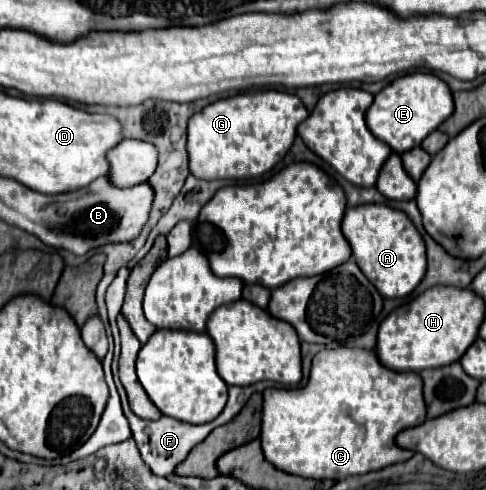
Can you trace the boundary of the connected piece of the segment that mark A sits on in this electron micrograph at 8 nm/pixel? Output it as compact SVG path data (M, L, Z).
M358 205L346 209L342 219L342 233L352 247L352 255L358 267L372 279L372 285L384 297L410 295L426 273L426 247L406 213L390 209L386 205Z

